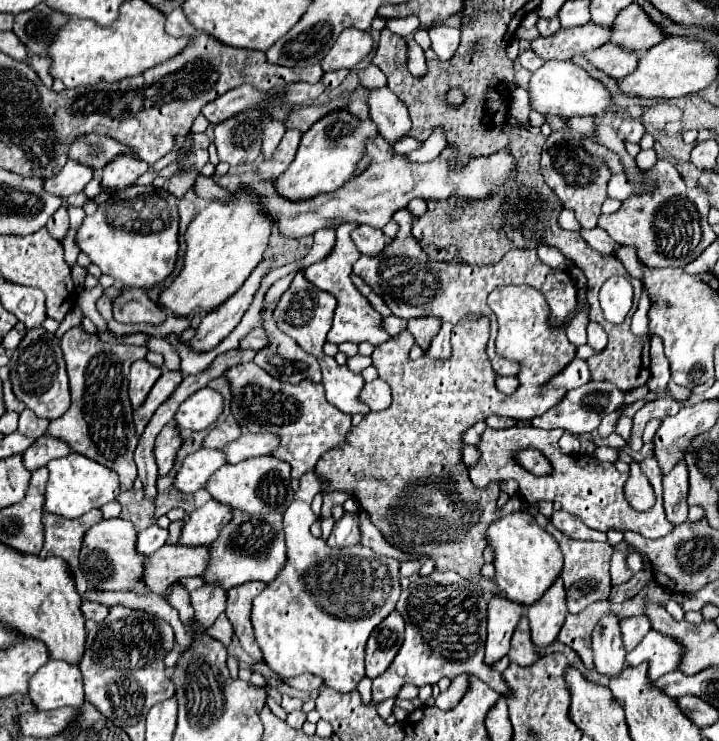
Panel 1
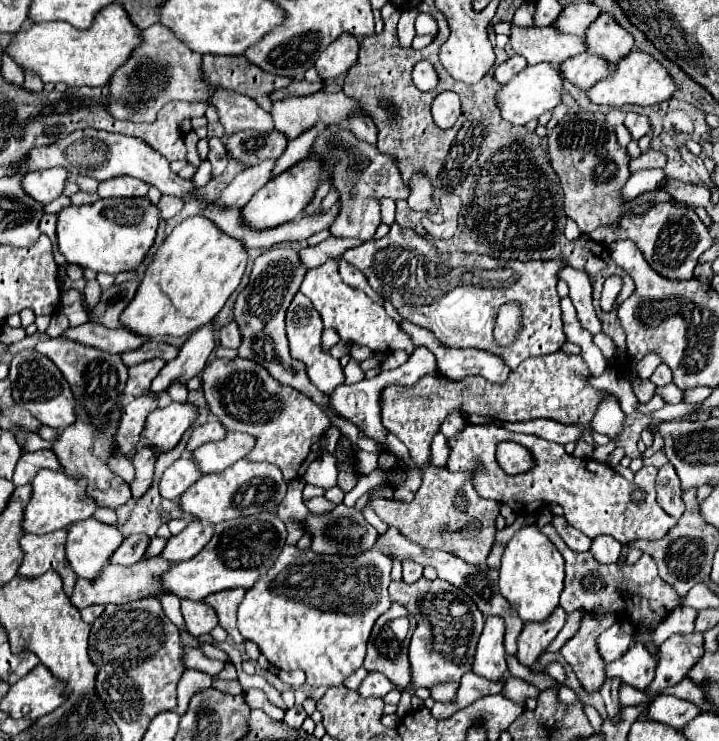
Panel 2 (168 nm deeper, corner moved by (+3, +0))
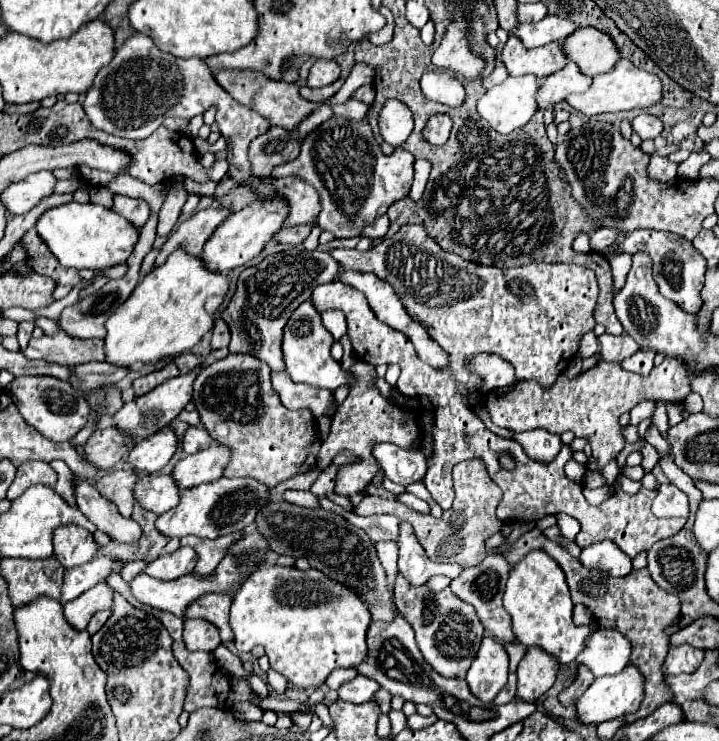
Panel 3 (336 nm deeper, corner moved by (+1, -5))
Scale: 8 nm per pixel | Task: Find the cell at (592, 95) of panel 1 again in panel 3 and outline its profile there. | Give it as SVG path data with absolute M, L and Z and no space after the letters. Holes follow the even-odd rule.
M508 76L502 84L492 86L478 100L476 110L496 132L510 134L524 126L536 112L536 76Z

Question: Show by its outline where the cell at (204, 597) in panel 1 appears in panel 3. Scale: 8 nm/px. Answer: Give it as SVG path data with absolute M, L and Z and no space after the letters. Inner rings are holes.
M184 620L184 644L190 652L214 652L220 646L220 636L210 622Z

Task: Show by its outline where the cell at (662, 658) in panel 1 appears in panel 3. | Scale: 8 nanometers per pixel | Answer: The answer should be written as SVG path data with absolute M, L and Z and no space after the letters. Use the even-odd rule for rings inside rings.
M626 666L620 674L596 678L590 684L590 688L576 702L576 720L578 724L602 724L638 710L638 702L642 702L642 678L638 678L638 670L634 670L634 666Z

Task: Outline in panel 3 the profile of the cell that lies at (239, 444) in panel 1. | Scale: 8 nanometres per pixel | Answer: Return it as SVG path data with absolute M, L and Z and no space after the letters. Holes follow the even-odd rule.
M210 446L198 454L184 456L172 470L172 478L178 488L194 488L204 482L218 480L230 458L230 450L224 446Z

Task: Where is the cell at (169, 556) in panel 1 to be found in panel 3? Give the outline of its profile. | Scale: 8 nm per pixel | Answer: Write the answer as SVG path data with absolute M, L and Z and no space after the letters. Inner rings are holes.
M100 582L98 586L90 588L86 594L78 596L74 602L68 602L64 606L64 616L74 630L86 630L90 618L98 610L112 608L112 588L106 582Z

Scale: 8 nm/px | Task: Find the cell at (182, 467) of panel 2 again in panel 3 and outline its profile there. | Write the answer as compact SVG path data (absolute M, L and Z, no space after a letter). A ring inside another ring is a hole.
M164 474L142 476L134 486L134 500L140 508L154 514L164 514L178 504L180 490L174 486L174 480Z

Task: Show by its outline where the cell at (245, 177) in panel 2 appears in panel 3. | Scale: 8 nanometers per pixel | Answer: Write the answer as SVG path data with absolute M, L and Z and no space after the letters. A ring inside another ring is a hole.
M206 208L206 210L200 210L196 212L194 216L190 216L186 222L180 224L180 228L176 232L170 234L170 238L166 240L166 244L162 246L156 262L154 262L154 268L160 266L162 262L166 262L166 258L182 248L186 250L190 256L200 256L202 252L202 246L206 244L206 238L210 238L210 234L216 230L218 222L222 222L222 218L226 218L226 210L224 208Z

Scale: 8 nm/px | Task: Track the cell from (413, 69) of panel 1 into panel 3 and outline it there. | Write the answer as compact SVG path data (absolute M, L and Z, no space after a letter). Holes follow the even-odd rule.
M428 72L422 76L422 92L426 98L446 104L446 106L460 106L464 102L464 86L452 74L442 72Z

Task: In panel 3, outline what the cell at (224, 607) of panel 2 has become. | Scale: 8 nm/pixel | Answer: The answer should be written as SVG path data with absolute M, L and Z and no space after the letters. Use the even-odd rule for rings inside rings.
M204 594L188 604L184 610L184 618L202 618L212 622L220 630L222 642L232 640L232 630L228 624L228 610L232 598L228 594Z

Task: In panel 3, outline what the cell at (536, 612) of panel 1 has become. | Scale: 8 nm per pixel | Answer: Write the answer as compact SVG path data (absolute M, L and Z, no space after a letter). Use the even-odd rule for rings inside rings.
M528 648L522 662L518 664L518 688L516 698L524 702L536 702L542 694L546 694L556 682L558 662L550 658L550 654L542 654L542 650Z

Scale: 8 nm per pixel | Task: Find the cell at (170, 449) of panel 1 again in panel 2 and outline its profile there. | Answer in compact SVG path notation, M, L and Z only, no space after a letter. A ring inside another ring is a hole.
M146 445L146 447L138 449L138 453L134 455L136 479L134 479L134 483L130 483L132 497L142 497L142 495L148 491L148 487L152 485L156 457L158 457L158 451L156 451L156 449L152 449L150 445Z

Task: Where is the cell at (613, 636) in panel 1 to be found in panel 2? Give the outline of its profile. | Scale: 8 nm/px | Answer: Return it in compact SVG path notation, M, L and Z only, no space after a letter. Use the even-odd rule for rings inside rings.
M612 677L612 679L604 679L604 683L600 685L600 695L606 703L606 709L608 709L608 717L618 721L618 689L620 689L620 679L618 677Z

